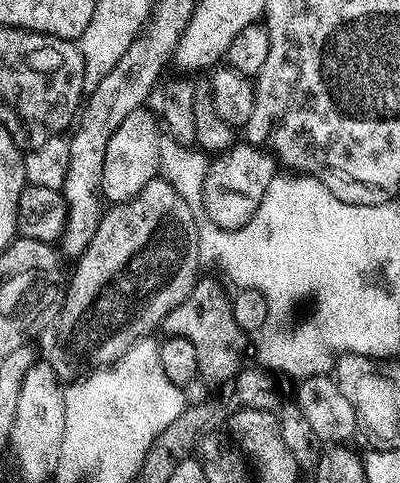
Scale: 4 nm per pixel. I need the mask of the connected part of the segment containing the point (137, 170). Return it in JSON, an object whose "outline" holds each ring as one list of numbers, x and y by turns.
{"outline":[[147,107,136,109,123,119,108,143,103,159,103,179,100,190,108,202,120,203,129,200,141,191,146,183,156,178,158,174,156,171,157,169,159,171,161,167,158,155,160,133,159,119]]}

